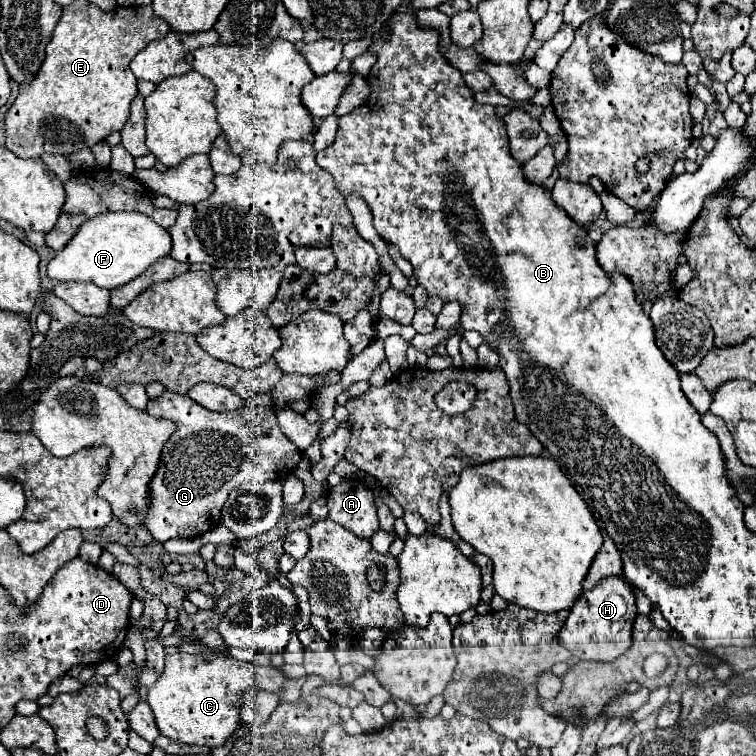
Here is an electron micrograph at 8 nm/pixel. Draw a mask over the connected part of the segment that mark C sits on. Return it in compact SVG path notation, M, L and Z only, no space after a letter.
M177 652L165 658L163 674L157 678L157 682L149 688L147 702L157 718L157 728L163 736L185 742L185 744L197 744L197 746L223 746L225 740L239 728L241 722L241 692L253 686L253 664L245 664L231 654L209 654L205 658Z

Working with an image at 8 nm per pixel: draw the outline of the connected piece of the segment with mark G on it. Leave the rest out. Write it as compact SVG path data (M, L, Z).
M167 390L147 404L147 414L167 418L177 426L163 448L159 470L151 480L151 510L147 512L145 528L157 542L195 538L213 530L219 526L221 508L235 486L249 480L283 482L301 460L299 448L279 428L269 406L211 412L189 396Z

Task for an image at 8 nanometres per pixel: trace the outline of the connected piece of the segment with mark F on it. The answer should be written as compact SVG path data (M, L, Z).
M111 212L99 214L91 222L85 222L79 228L79 234L71 238L71 242L57 252L57 256L49 262L47 274L59 282L93 282L101 288L113 290L119 288L133 278L141 276L151 264L171 252L171 236L167 230L157 226L151 218L139 212Z

